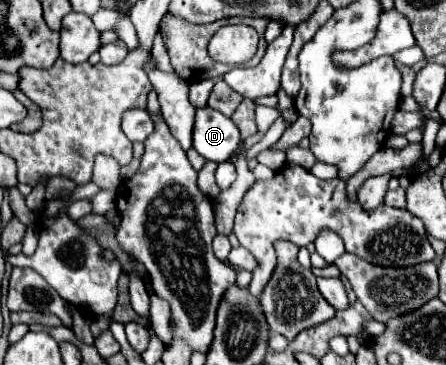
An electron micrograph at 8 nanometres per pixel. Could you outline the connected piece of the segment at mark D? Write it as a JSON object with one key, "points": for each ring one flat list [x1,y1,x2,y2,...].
{"points":[[210,106,196,110,192,146,198,150,198,154,202,154,206,160,226,162,230,160,238,144,238,128,228,116,212,110]]}

